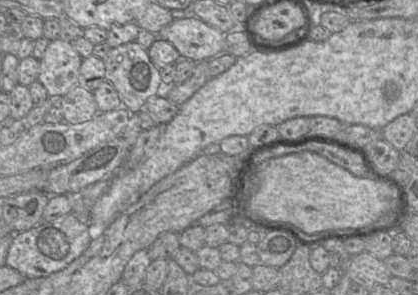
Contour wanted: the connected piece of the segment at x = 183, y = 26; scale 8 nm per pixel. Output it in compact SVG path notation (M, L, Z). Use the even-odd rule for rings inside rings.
M186 16L163 28L158 38L171 43L181 59L210 60L225 52L225 35L196 16Z

